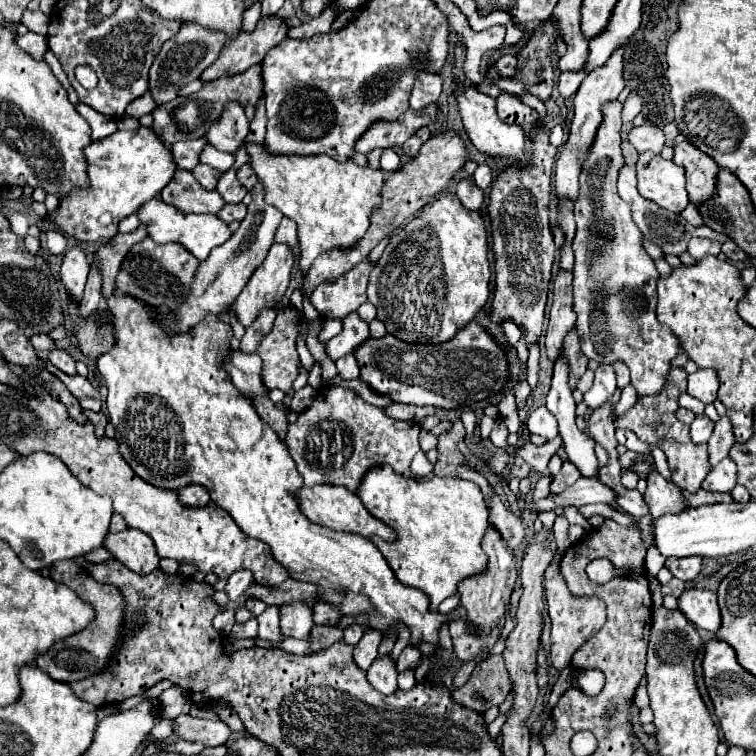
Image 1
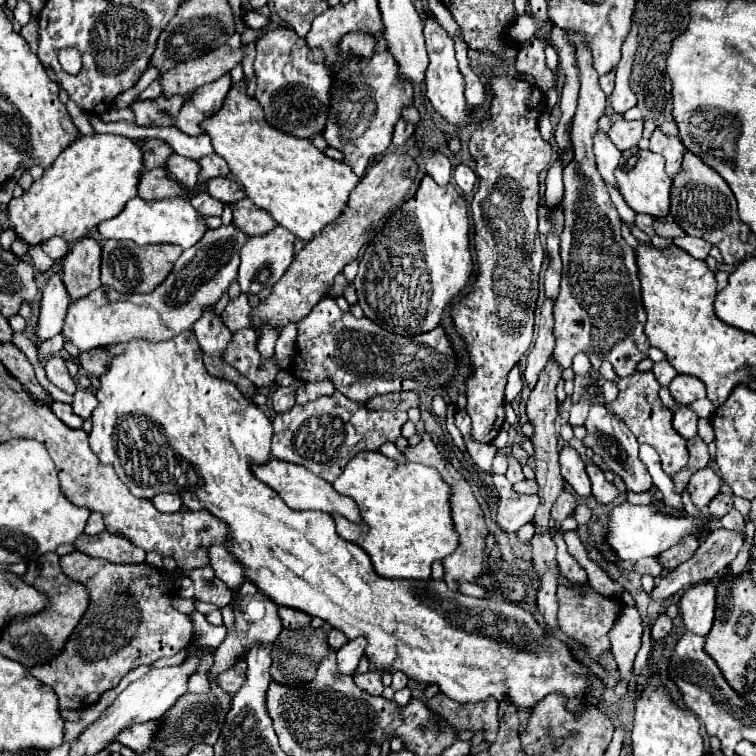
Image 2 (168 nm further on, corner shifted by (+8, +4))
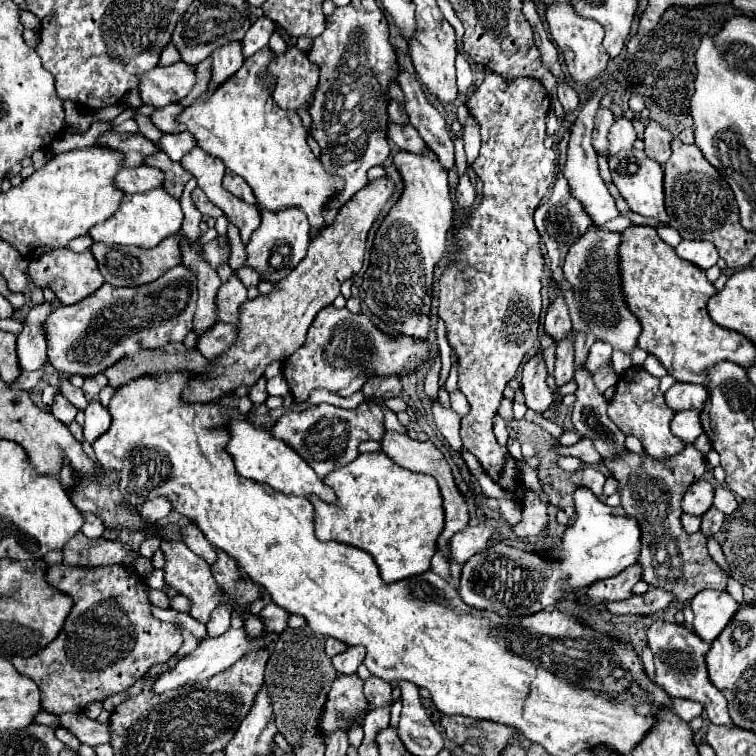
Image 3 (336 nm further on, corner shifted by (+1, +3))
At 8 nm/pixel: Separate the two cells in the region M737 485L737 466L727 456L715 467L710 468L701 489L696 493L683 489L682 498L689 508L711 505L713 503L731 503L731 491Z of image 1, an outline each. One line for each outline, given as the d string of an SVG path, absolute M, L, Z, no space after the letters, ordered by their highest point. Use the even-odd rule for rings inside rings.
M727 456L715 467L710 468L701 488L713 493L729 493L737 485L737 466Z
M683 489L682 498L684 502L688 505L689 508L700 507L701 505L711 505L713 503L731 503L733 502L733 498L731 497L731 492L729 493L713 493L713 491L705 491L704 489L700 489L696 493L688 492Z

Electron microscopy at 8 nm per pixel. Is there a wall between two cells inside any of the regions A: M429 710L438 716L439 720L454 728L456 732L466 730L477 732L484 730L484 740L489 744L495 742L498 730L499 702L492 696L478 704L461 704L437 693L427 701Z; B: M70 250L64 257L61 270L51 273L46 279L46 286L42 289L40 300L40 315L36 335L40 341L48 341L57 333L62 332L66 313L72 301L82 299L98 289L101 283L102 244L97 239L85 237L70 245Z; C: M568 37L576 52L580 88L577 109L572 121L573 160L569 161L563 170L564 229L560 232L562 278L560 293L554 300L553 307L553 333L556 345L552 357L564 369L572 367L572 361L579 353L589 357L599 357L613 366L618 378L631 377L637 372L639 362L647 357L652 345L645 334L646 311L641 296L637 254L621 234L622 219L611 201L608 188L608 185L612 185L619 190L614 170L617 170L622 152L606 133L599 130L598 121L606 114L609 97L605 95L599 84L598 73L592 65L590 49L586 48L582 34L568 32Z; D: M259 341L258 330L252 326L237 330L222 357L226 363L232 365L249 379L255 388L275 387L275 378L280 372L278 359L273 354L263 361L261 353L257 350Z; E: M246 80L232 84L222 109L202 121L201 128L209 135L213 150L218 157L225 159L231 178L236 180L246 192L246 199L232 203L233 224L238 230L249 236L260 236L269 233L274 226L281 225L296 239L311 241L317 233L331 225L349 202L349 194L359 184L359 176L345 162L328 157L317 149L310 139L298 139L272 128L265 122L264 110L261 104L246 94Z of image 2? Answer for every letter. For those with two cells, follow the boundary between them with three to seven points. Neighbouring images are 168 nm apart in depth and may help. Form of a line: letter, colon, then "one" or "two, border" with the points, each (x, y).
A: one
B: two, border (60, 271), (62, 282), (68, 296), (72, 300)
C: two, border (598, 129), (593, 134), (593, 156), (599, 175), (608, 184)
D: one
E: two, border (246, 199), (249, 199), (258, 207), (268, 212), (278, 224)

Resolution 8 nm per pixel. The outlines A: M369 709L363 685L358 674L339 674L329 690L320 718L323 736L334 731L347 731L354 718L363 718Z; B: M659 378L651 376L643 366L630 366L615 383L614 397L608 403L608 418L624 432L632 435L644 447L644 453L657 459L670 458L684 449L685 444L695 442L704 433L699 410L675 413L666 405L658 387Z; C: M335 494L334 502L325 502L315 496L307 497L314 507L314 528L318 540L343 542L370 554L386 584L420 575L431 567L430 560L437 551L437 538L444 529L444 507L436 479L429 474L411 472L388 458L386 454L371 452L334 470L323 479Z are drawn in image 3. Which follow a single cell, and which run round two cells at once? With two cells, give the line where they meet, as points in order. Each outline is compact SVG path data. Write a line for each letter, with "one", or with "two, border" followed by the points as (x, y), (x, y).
A: one
B: two, border (675, 413), (669, 421), (669, 429), (684, 444)
C: one

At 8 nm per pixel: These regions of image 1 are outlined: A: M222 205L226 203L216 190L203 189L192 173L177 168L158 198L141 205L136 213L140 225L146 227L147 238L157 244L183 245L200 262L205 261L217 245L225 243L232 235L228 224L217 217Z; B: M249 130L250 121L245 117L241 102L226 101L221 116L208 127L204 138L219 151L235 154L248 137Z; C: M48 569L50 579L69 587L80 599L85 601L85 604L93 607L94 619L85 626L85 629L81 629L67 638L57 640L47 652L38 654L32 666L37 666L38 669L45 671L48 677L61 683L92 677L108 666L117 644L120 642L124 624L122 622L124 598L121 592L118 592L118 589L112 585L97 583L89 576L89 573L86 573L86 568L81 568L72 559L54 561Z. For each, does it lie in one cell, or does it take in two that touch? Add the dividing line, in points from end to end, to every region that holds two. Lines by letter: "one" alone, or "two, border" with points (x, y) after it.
A: two, border (157, 198), (172, 204), (183, 212), (209, 212), (216, 214)
B: one
C: one

